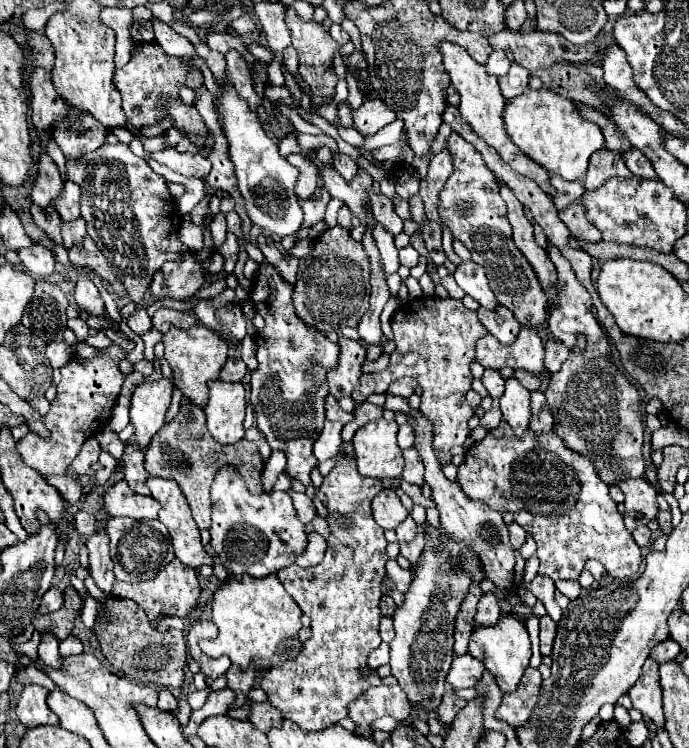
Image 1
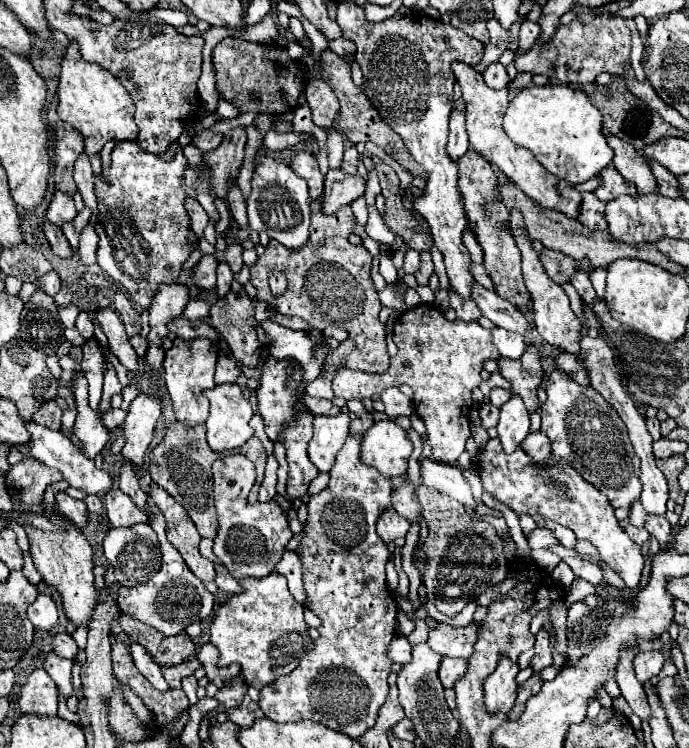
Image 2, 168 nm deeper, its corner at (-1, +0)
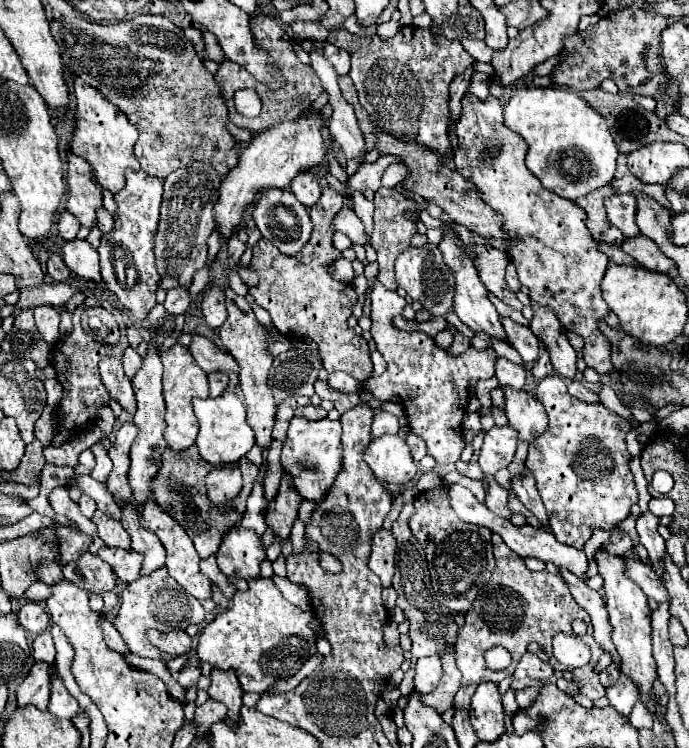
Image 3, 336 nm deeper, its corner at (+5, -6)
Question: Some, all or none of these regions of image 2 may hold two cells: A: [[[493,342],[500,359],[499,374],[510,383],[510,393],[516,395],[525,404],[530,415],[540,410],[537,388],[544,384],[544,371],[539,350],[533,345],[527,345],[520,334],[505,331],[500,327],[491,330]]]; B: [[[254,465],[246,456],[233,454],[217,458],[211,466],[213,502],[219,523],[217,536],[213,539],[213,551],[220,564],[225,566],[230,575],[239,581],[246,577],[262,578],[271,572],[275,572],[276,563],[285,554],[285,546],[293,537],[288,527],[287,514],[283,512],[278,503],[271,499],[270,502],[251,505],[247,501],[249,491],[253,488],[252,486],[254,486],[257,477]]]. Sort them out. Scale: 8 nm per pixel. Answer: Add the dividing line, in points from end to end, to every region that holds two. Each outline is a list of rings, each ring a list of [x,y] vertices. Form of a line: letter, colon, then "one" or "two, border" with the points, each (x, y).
A: two, border (527, 345), (523, 354), (517, 360), (500, 357)
B: one

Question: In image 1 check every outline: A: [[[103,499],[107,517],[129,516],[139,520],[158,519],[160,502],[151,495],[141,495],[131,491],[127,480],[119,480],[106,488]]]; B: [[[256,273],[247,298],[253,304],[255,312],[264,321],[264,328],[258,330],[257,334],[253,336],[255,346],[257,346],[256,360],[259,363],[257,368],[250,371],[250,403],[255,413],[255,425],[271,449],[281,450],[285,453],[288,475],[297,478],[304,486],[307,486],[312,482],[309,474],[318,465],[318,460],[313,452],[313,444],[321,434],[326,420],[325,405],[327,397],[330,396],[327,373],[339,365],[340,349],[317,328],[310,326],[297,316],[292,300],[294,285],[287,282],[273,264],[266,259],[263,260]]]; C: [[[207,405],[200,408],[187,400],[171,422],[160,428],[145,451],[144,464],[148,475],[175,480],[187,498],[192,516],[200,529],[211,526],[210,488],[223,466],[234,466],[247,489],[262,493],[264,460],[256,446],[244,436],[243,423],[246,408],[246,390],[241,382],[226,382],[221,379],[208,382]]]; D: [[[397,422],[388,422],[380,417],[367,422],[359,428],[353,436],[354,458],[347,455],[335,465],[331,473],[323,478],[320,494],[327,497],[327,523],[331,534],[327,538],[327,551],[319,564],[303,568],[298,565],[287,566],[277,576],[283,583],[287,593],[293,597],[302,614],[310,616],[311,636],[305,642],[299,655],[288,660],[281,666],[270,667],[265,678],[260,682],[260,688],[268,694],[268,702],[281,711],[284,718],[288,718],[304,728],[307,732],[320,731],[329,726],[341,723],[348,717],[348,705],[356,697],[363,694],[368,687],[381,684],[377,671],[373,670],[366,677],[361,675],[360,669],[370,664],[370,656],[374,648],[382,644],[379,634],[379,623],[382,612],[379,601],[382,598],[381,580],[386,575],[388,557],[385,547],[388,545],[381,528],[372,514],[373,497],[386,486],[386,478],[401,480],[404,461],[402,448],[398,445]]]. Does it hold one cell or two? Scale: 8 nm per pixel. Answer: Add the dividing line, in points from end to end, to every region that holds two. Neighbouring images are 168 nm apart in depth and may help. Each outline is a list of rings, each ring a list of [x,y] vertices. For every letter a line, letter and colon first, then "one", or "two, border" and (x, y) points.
A: one
B: one
C: two, border (202, 408), (208, 432), (217, 441), (229, 444), (243, 437)
D: two, border (353, 458), (360, 473), (376, 477), (384, 482)

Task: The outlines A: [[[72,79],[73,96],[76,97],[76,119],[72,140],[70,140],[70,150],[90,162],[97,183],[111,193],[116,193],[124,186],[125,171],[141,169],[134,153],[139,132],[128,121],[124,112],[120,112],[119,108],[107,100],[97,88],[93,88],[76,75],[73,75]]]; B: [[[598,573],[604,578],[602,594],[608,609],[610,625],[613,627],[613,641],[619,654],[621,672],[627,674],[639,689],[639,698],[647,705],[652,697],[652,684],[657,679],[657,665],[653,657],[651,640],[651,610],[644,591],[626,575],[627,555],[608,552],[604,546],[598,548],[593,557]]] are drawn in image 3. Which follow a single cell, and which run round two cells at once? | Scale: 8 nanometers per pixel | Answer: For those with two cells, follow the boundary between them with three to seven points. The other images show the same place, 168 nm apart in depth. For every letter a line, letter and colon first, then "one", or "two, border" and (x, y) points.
A: one
B: one

